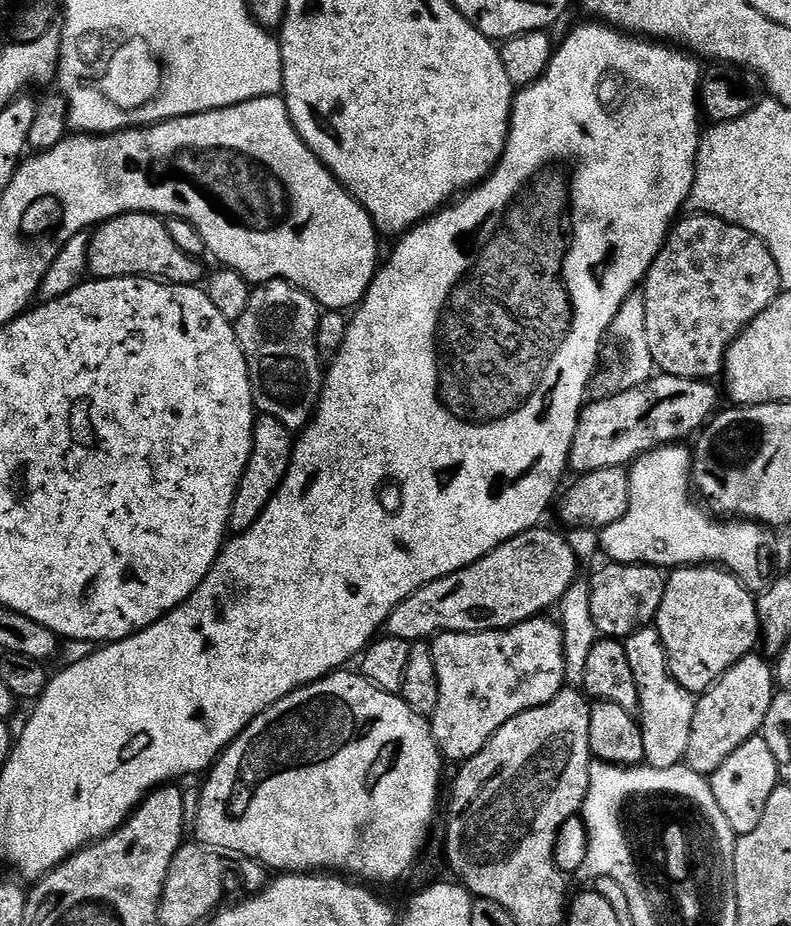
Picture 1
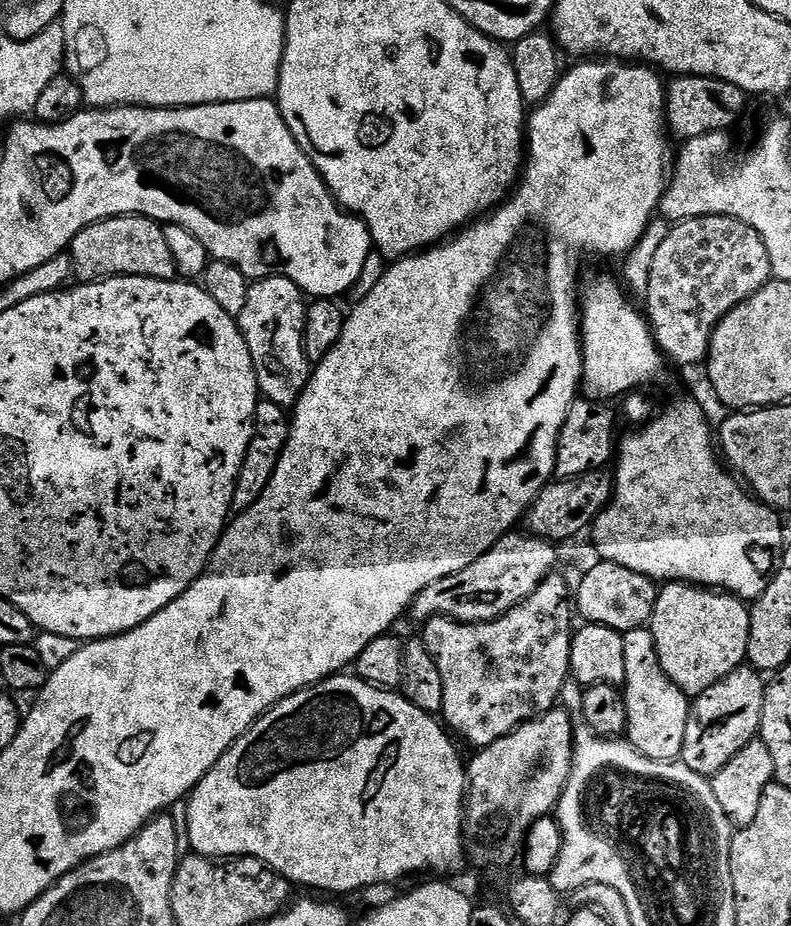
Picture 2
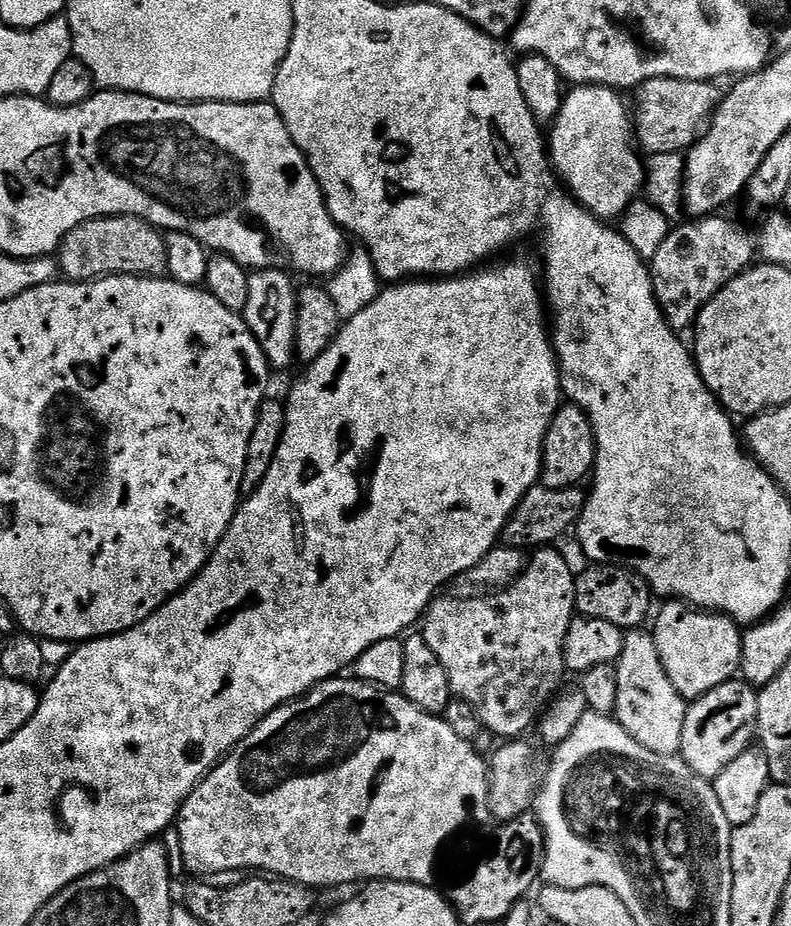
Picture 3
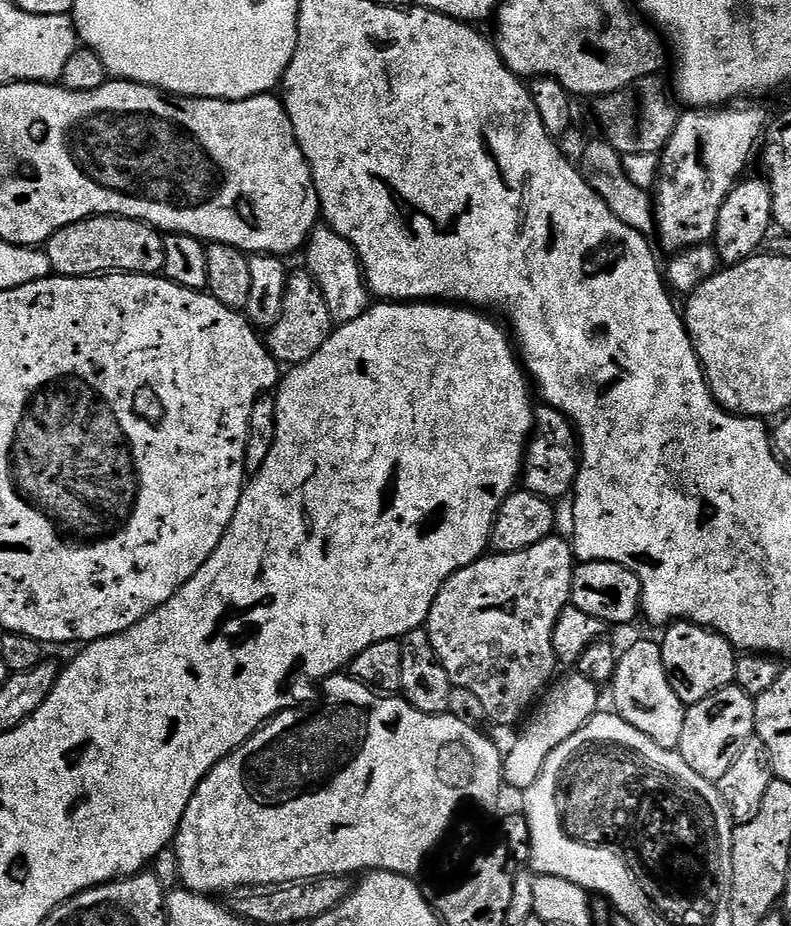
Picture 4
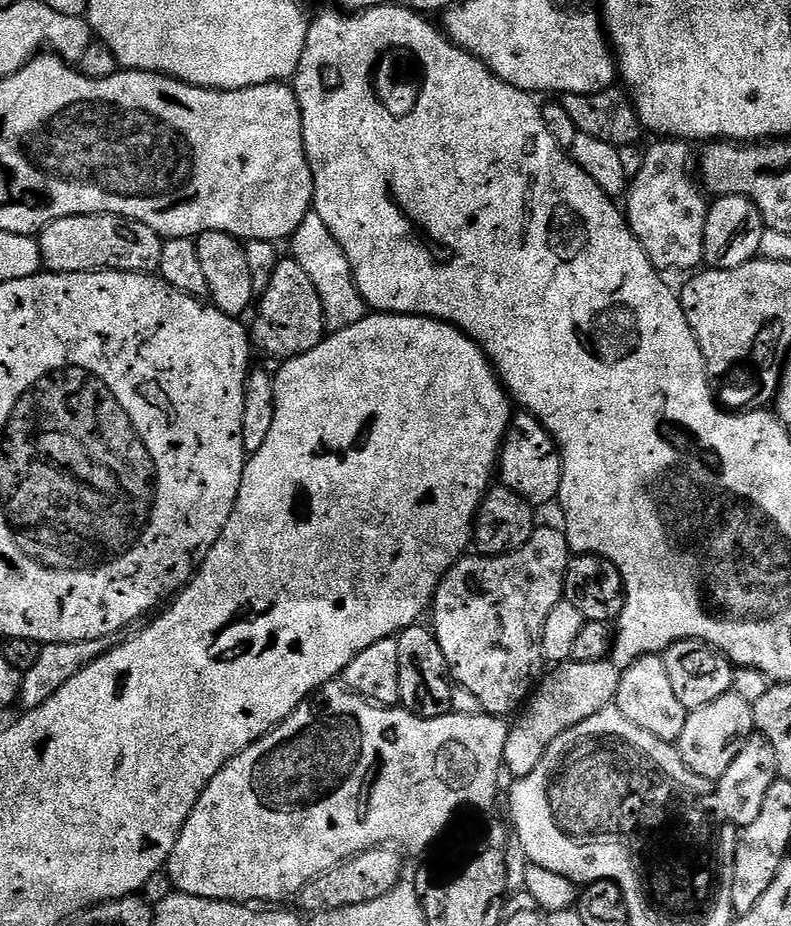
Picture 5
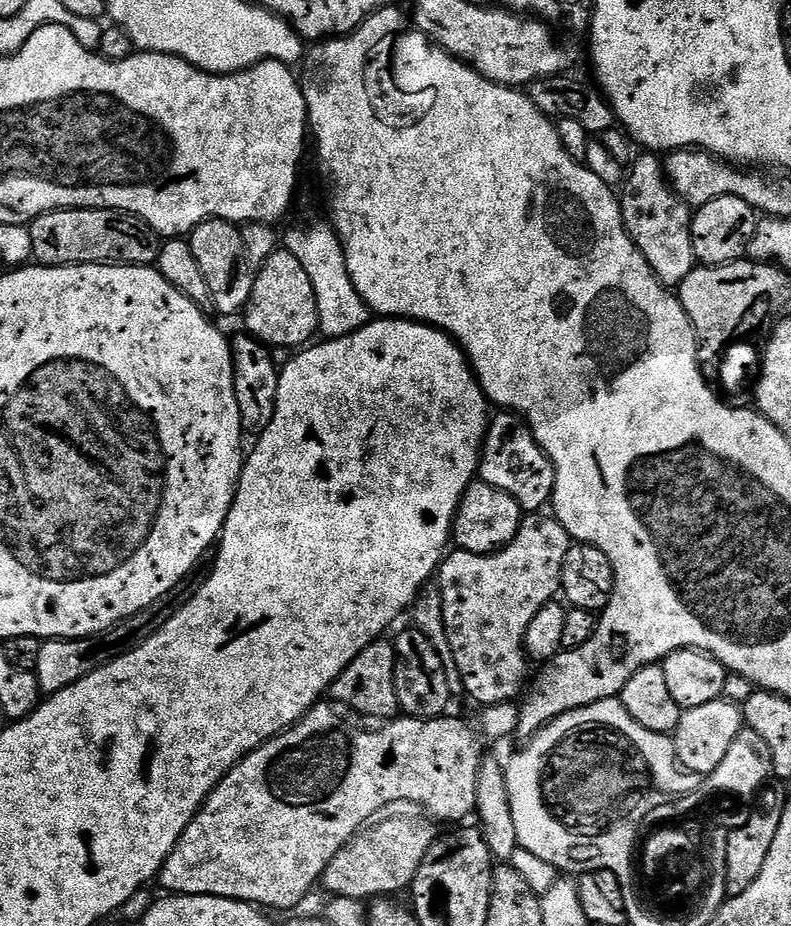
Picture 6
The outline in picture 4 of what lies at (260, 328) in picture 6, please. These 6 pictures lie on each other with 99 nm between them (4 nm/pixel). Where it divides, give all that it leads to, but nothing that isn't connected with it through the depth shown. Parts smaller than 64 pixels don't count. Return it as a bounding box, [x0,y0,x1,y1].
[266,270,333,366]

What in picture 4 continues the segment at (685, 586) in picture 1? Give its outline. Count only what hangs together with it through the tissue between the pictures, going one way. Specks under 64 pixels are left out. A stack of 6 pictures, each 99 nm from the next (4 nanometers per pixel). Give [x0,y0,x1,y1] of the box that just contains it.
[659,622,737,706]

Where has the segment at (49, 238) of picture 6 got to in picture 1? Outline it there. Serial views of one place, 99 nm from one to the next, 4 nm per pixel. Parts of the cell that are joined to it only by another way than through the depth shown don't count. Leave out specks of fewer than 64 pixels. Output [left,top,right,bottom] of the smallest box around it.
[88,212,206,285]

